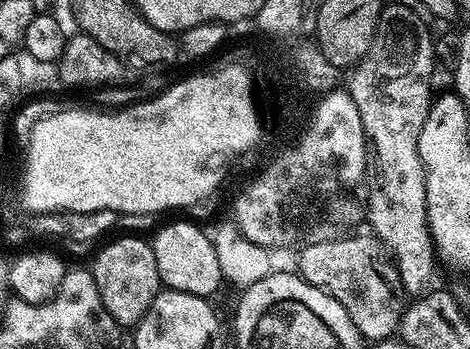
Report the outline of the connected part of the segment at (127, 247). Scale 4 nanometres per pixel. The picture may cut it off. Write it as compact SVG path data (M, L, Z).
M120 237L109 245L104 245L90 262L94 275L94 283L98 283L98 291L106 311L114 315L121 327L134 327L146 315L150 303L162 291L158 263L154 263L154 251L147 240L140 237Z

